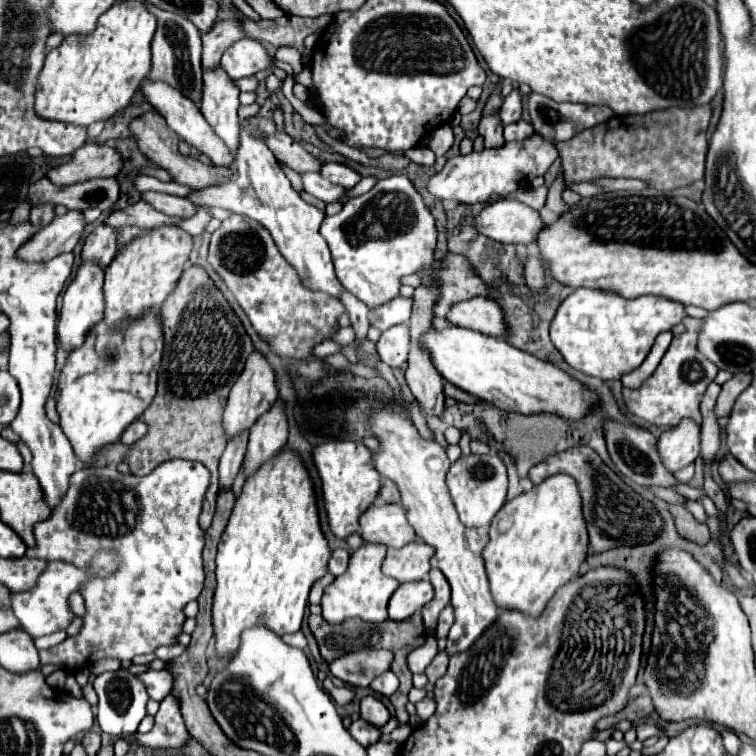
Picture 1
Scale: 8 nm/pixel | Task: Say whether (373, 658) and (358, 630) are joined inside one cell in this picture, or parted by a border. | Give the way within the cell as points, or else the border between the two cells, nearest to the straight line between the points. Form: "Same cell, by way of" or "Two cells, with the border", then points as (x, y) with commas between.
Two cells, with the border (328, 664), (331, 664), (336, 658), (342, 657), (347, 653), (360, 651), (364, 648), (383, 648), (391, 650), (392, 654), (394, 654), (391, 670)

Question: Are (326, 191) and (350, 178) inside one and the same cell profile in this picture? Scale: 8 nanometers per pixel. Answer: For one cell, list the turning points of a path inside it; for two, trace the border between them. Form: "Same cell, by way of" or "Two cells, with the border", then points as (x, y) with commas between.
Two cells, with the border (320, 173), (325, 179), (328, 179), (331, 183), (335, 183), (336, 186), (346, 187), (350, 190)

